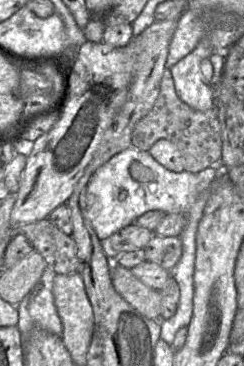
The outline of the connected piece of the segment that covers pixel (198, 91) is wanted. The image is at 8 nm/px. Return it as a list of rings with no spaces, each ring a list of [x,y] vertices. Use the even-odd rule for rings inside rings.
[[[203,37],[192,52],[169,69],[178,97],[198,111],[214,108],[215,87],[221,82],[223,75],[225,57],[212,54],[213,48],[209,40]],[[206,58],[210,58],[213,65],[210,84],[204,82],[200,69],[201,61]]]

